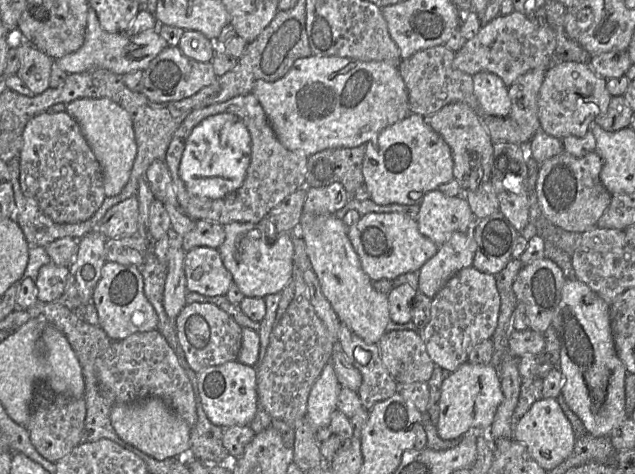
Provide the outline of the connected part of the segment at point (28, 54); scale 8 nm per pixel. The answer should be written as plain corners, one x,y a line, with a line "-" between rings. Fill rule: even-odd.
26,41
18,46
20,67
16,73
25,85
35,94
41,94
49,87
51,67
54,63
47,54

